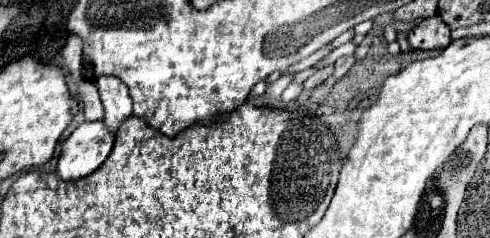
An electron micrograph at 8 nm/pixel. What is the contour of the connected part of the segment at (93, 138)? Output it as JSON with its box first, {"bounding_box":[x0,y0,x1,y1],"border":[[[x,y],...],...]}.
{"bounding_box":[56,121,114,181],"border":[[[84,121],[62,143],[56,173],[62,181],[82,179],[94,173],[110,155],[114,137],[106,133],[102,121]]]}

